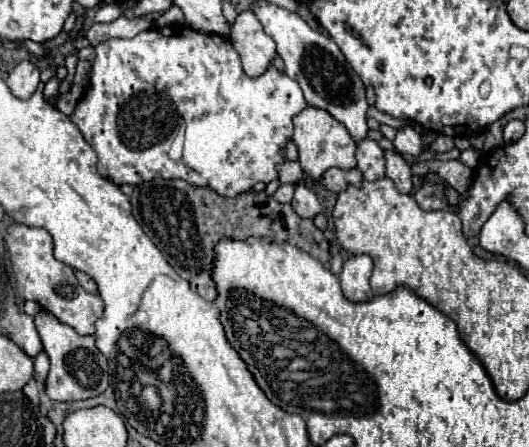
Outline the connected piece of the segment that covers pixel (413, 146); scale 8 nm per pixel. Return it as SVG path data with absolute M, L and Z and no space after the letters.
M402 127L402 129L398 129L398 133L394 137L394 149L398 153L418 157L418 155L422 155L422 139L412 127Z

